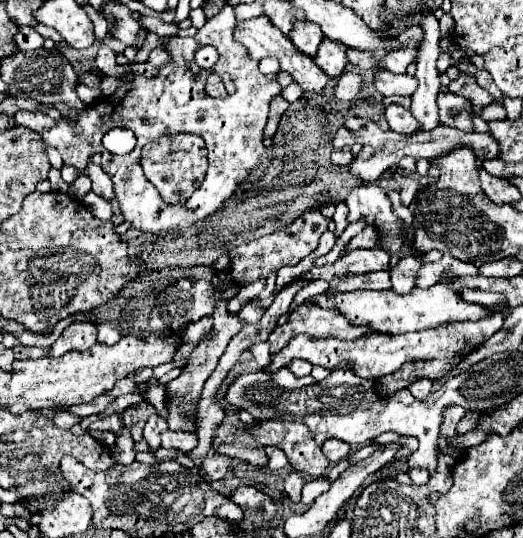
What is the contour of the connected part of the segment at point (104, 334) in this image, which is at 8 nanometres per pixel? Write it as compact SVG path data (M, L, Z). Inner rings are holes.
M99 322L99 324L97 324L97 342L113 346L113 344L117 344L119 340L121 340L119 330L113 328L109 322Z

